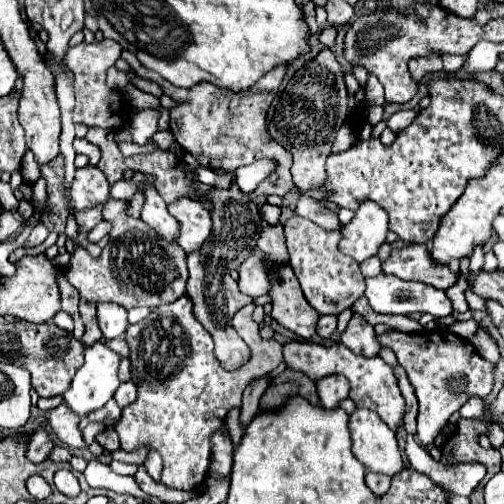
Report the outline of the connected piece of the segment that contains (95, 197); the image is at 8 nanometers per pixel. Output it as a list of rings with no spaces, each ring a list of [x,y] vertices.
[[[84,167],[76,169],[76,177],[72,183],[72,203],[76,211],[92,207],[94,201],[106,203],[110,197],[110,185],[106,175],[98,167]]]

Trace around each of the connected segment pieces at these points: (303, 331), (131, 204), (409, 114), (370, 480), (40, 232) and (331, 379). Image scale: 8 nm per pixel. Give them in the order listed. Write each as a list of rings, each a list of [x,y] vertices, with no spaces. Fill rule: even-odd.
[[[268,263],[268,269],[272,283],[272,319],[276,319],[282,327],[290,329],[302,339],[310,339],[316,333],[316,323],[320,315],[306,303],[292,267],[272,267]]]
[[[138,191],[138,193],[128,201],[128,209],[126,209],[126,213],[132,215],[132,217],[140,217],[142,205],[144,205],[144,193]]]
[[[414,109],[398,111],[398,113],[394,113],[392,117],[386,119],[386,125],[388,125],[388,129],[392,129],[394,133],[398,133],[398,131],[406,129],[406,127],[414,121],[414,117],[416,117],[416,111],[414,111]]]
[[[366,473],[366,487],[374,493],[374,495],[378,495],[378,497],[382,497],[382,495],[386,495],[386,491],[390,489],[390,477],[386,477],[386,475],[376,475],[376,473]]]
[[[38,223],[38,225],[32,229],[30,237],[26,239],[24,247],[36,247],[36,245],[40,245],[46,237],[48,237],[48,227],[46,227],[46,225],[42,225],[42,223]]]
[[[328,375],[316,381],[316,385],[324,409],[336,409],[338,403],[348,397],[348,379],[344,375]]]

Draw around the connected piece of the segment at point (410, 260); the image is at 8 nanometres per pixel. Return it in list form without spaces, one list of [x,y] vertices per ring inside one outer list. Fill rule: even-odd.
[[[426,245],[392,249],[392,255],[382,263],[382,271],[404,281],[422,281],[442,291],[452,287],[460,279],[460,273],[450,271],[448,265],[438,267],[434,259],[430,259],[430,251]]]

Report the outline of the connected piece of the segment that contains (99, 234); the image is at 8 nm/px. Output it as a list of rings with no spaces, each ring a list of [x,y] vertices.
[[[100,221],[88,235],[86,235],[86,239],[90,241],[90,243],[98,243],[104,235],[108,235],[110,233],[110,221]]]

